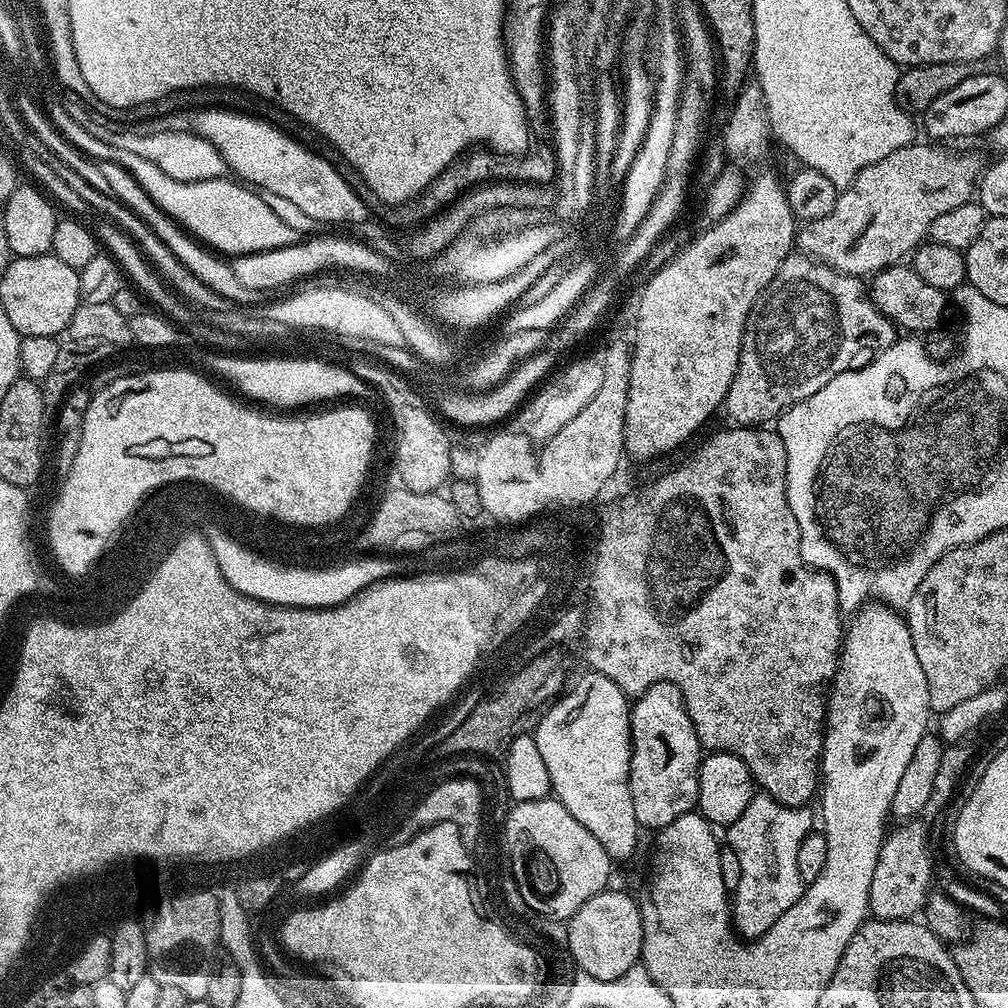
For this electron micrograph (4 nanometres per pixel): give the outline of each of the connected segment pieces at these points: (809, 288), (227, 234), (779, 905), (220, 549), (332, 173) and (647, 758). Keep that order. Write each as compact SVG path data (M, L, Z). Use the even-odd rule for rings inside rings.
M798 252L792 253L792 255L783 260L782 266L779 267L778 274L770 280L766 286L766 290L760 292L760 296L755 300L755 304L751 308L746 326L743 330L738 370L735 371L735 376L731 380L730 390L727 391L727 398L724 403L724 412L725 414L727 412L733 419L731 421L735 425L739 427L762 426L779 419L781 413L789 409L790 406L805 401L810 395L816 394L818 390L822 390L822 387L826 386L831 378L837 377L838 374L842 372L847 372L851 367L864 368L871 362L873 357L879 355L880 352L896 343L898 339L897 327L877 309L872 299L869 297L865 285L862 286L862 284L863 281L859 277L844 275Z
M159 166L158 170L154 170L154 172L156 172L154 174L156 178L150 178L150 180L154 180L150 184L156 188L158 206L162 206L162 210L166 214L170 214L170 218L174 218L197 240L217 253L232 252L233 257L248 256L252 252L274 251L282 247L290 247L292 244L299 244L302 240L298 230L286 226L286 223L282 222L277 214L274 214L274 210L270 210L269 206L266 206L259 191L251 193L244 188L243 183L237 182L235 179L178 182L178 178L170 178L170 174L162 174Z
M756 794L753 795L750 806L742 810L742 818L738 818L738 822L727 825L727 847L732 848L734 854L738 854L738 866L742 866L742 878L738 878L738 886L730 900L732 922L735 931L745 941L751 942L766 934L770 926L774 926L774 922L778 922L778 918L782 918L782 914L786 914L786 910L790 910L790 906L794 906L794 902L798 902L798 898L804 892L806 885L798 874L798 846L802 846L802 838L806 838L806 834L814 828L812 824L814 812L810 809L811 807L808 806L791 808L780 804L774 798Z
M212 536L208 543L210 550L214 554L214 559L218 561L218 570L234 586L236 592L241 592L244 596L249 596L255 600L262 600L265 604L278 604L290 608L332 608L335 604L346 602L354 598L362 589L362 578L352 578L352 572L356 568L336 568L336 572L288 572L288 568L272 568L272 564L264 564L264 560L256 560L256 556L248 556L248 552L240 552L236 544L228 544L224 536Z
M87 91L84 104L89 117L101 120L114 132L125 132L135 136L158 134L161 131L192 132L194 135L200 136L206 142L210 142L214 146L214 150L218 150L218 154L222 154L229 173L237 181L253 183L261 193L270 191L272 194L278 194L281 198L286 198L287 201L294 202L303 213L314 218L317 225L343 224L343 226L349 226L354 222L369 219L369 205L364 204L361 198L358 198L358 195L348 185L346 176L343 176L326 157L311 152L306 145L299 144L294 137L287 136L282 129L275 128L274 125L267 124L266 121L259 120L256 116L247 116L244 112L231 112L228 108L176 108L173 112L160 116L159 107L156 104L146 104L138 108L115 108L102 102L102 98L98 98L98 94L89 91Z
M658 682L635 697L630 719L632 757L628 781L630 798L634 798L634 818L641 829L659 830L698 805L698 774L702 759L700 739L694 730L694 722L690 722L678 686L670 682Z

